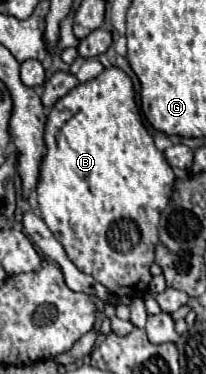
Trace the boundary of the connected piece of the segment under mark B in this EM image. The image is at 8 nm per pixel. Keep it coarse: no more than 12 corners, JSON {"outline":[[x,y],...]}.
{"outline":[[109,67],[53,105],[37,203],[143,297],[175,173]]}

